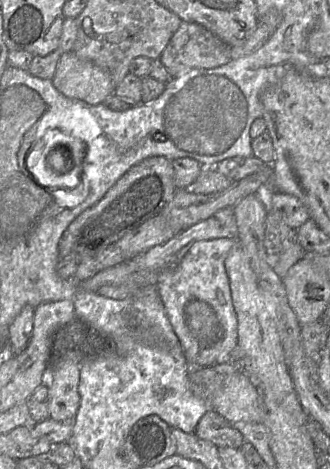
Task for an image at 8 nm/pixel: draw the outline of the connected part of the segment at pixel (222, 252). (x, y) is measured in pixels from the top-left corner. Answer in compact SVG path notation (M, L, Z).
M217 238L198 241L187 251L187 253L183 256L181 261L175 267L162 270L159 273L158 281L156 283L159 295L164 304L172 328L181 344L183 354L191 368L211 367L214 365L229 363L232 360L232 352L238 345L238 321L232 302L229 279L224 265L224 261L229 251L237 244L241 245L241 243L238 242L238 240L230 238Z

